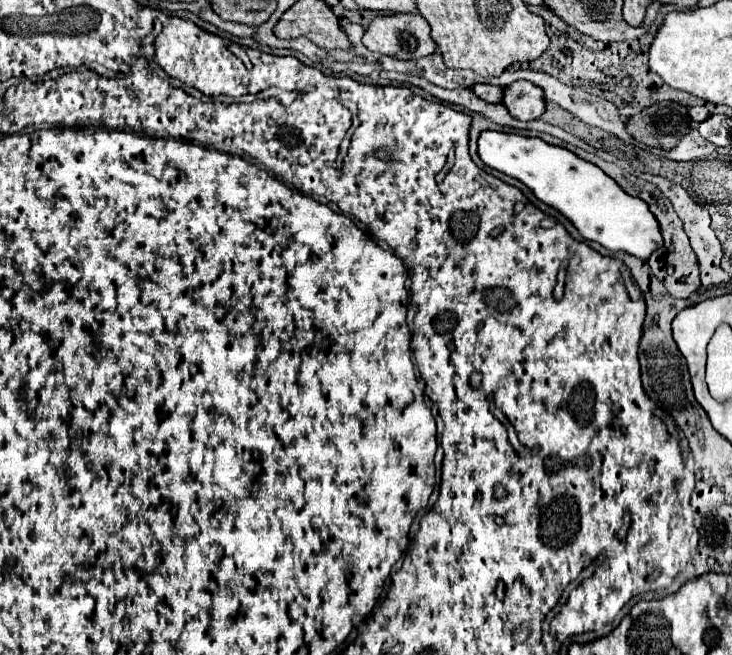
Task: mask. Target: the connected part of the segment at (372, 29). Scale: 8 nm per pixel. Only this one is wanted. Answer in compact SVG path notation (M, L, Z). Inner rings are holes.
M419 13L383 15L371 21L363 35L363 45L395 59L419 59L437 49L429 31L429 23Z

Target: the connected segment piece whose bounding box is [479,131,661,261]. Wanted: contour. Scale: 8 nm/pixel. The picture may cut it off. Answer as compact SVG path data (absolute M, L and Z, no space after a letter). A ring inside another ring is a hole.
M483 131L479 135L479 157L491 169L497 169L525 183L539 201L557 209L565 219L569 219L575 225L575 229L581 233L581 237L587 241L595 241L609 251L631 253L645 261L655 249L661 247L661 231L659 231L657 219L649 211L649 205L645 205L645 201L641 201L639 197L631 197L625 191L621 191L621 187L613 179L609 179L597 165L585 159L579 159L569 149L549 145L539 137L523 137L515 133L503 133L503 131Z

